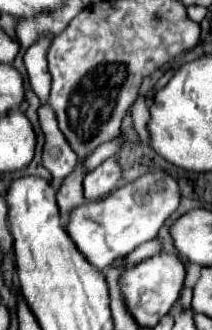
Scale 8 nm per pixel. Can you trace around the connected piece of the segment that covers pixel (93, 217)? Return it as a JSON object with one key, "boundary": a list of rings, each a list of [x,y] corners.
{"boundary":[[[155,170],[127,186],[117,188],[101,200],[85,202],[83,206],[73,208],[67,216],[63,216],[63,228],[87,262],[99,270],[105,270],[119,258],[125,258],[129,252],[133,252],[139,244],[153,240],[177,206],[177,182],[163,170]]]}

